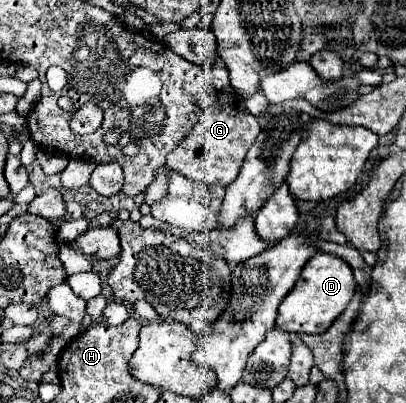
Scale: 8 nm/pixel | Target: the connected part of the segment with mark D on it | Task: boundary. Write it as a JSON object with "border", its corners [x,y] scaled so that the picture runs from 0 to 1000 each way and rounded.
{"border":[[[778,628],[739,677],[724,717],[700,737],[685,762],[680,806],[709,826],[798,826],[818,797],[852,767],[877,727],[877,697],[867,667],[837,638],[808,628]]]}

